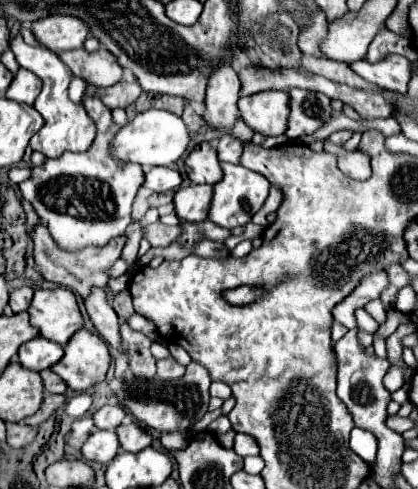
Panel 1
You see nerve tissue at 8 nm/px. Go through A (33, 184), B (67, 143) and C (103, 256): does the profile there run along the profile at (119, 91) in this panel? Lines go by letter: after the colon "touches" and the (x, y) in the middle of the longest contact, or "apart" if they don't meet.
A: touches (101, 100)
B: apart
C: apart

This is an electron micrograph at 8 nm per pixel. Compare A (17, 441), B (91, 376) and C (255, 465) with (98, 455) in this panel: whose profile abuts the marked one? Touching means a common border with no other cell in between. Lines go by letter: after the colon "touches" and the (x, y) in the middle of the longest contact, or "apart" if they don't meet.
A: apart
B: apart
C: apart

